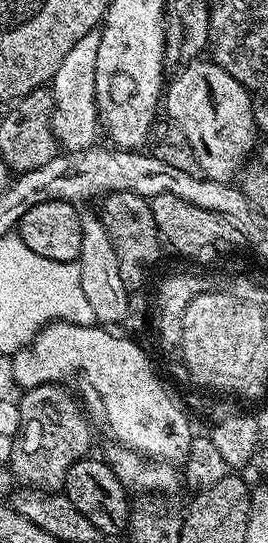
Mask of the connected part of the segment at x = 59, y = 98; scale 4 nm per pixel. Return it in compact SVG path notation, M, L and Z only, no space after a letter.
M100 29L87 32L83 40L63 56L63 64L59 64L59 72L55 72L51 89L53 91L53 135L65 148L81 148L93 144L99 138L99 119L97 101L95 100L95 60L101 39Z

